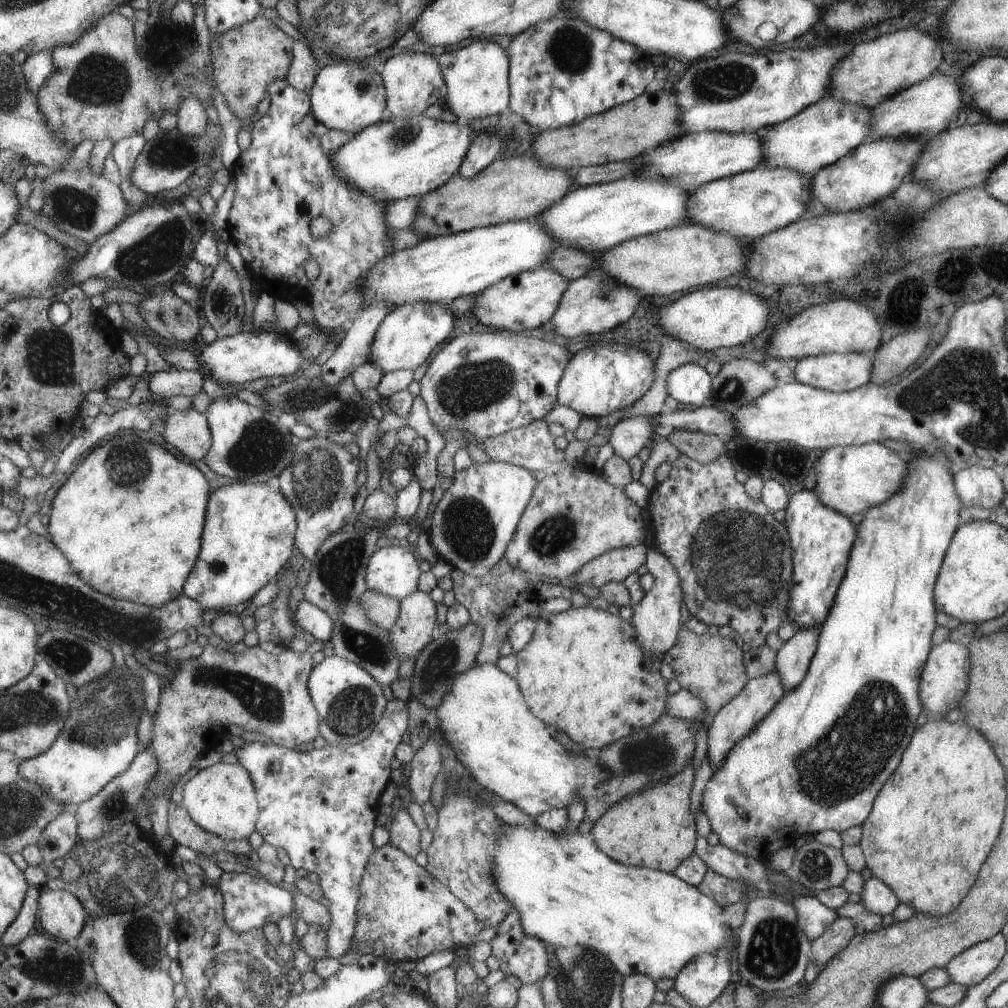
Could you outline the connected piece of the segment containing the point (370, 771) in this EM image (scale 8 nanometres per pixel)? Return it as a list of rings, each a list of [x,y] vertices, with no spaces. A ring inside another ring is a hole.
[[[392,698],[387,702],[383,718],[371,732],[371,736],[358,744],[328,744],[321,749],[297,752],[280,745],[247,742],[235,749],[239,764],[245,766],[253,778],[258,792],[260,809],[256,831],[276,848],[288,854],[291,865],[296,870],[307,870],[320,877],[320,886],[324,897],[329,901],[331,926],[327,932],[327,957],[339,959],[350,952],[358,924],[358,905],[361,898],[363,876],[366,867],[375,851],[373,830],[380,824],[378,813],[381,805],[381,794],[391,781],[391,762],[396,758],[397,748],[410,728],[409,702]]]

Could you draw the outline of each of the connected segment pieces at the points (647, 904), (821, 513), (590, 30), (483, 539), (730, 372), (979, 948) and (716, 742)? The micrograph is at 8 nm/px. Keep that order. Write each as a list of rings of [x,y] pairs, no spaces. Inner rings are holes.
[[[541,825],[505,826],[505,838],[501,842],[503,844],[499,844],[497,850],[495,850],[495,858],[493,858],[495,862],[491,864],[493,866],[493,872],[497,876],[497,884],[499,884],[501,892],[507,898],[513,900],[513,908],[521,914],[523,930],[527,930],[527,934],[531,934],[531,936],[537,936],[540,940],[555,945],[556,948],[559,946],[565,946],[565,948],[584,946],[585,948],[595,950],[595,952],[599,950],[605,956],[611,956],[611,966],[621,976],[627,977],[631,974],[643,974],[649,976],[653,981],[665,978],[674,980],[678,973],[682,971],[682,968],[687,963],[690,963],[695,956],[699,956],[699,954],[723,954],[723,956],[731,956],[731,953],[735,954],[736,938],[733,938],[733,929],[730,929],[727,919],[726,921],[724,920],[723,907],[715,904],[715,900],[711,900],[709,896],[705,896],[705,894],[699,892],[694,885],[689,885],[683,882],[683,880],[679,880],[672,873],[613,862],[601,849],[598,849],[594,837],[589,832],[583,833],[575,831],[571,832],[571,834],[554,834]]]
[[[811,489],[792,494],[784,511],[783,524],[790,535],[793,553],[793,571],[787,593],[787,619],[793,622],[793,628],[797,631],[799,628],[820,626],[826,620],[846,572],[846,562],[857,535],[857,526],[843,513],[821,505]]]
[[[561,11],[553,19],[538,23],[526,32],[506,41],[510,66],[510,109],[520,115],[525,121],[539,129],[557,129],[573,124],[579,124],[601,112],[617,106],[617,104],[635,99],[644,92],[647,84],[654,78],[655,68],[651,56],[641,48],[619,40],[605,30],[598,30],[585,22],[583,18],[571,16],[567,11]]]
[[[490,460],[487,463],[471,464],[465,471],[455,474],[451,486],[438,502],[432,516],[429,538],[438,558],[474,577],[491,574],[491,568],[506,555],[507,547],[514,539],[537,486],[538,478],[531,469],[503,461]]]
[[[749,360],[723,363],[710,383],[712,387],[706,405],[729,415],[779,384],[762,363]]]
[[[998,933],[959,952],[959,955],[944,967],[945,972],[949,974],[951,983],[975,986],[998,967],[1006,952],[1006,940]]]
[[[776,669],[769,674],[748,679],[745,686],[739,690],[739,694],[733,696],[729,702],[725,702],[723,707],[719,708],[706,730],[706,755],[709,764],[713,768],[719,766],[721,760],[727,756],[727,752],[730,752],[731,748],[734,748],[734,745],[743,739],[743,736],[749,734],[757,726],[759,720],[762,720],[763,716],[766,716],[767,712],[770,712],[784,695],[783,682],[779,680]]]

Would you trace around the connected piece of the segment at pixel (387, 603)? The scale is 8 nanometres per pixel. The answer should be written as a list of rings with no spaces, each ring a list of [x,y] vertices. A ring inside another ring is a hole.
[[[367,590],[360,601],[367,618],[371,618],[373,624],[379,624],[379,628],[389,631],[397,626],[402,600]]]

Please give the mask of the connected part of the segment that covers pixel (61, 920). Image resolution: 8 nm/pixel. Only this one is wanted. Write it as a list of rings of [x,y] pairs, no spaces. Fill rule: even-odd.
[[[46,886],[41,892],[38,917],[42,928],[51,937],[62,941],[78,938],[89,918],[82,900],[72,892]]]

